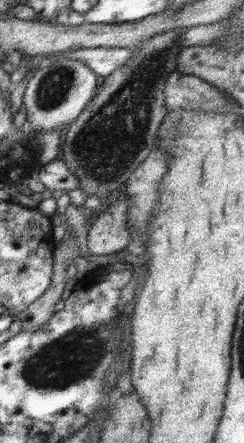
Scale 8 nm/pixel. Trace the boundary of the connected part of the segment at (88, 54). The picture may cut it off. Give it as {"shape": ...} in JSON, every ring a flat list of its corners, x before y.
{"shape":[[79,48,68,52,73,60,81,60,97,76,107,77,127,64,137,48]]}

